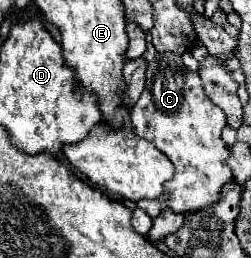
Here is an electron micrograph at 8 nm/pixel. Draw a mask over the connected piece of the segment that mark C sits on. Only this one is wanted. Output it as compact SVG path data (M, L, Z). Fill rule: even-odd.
M158 53L156 61L150 63L146 69L146 87L140 99L134 103L130 117L132 117L132 131L138 137L154 143L174 165L174 179L166 183L162 199L176 213L188 215L198 209L204 209L208 203L220 199L224 185L234 183L234 175L226 163L230 157L230 147L222 139L222 129L226 127L226 115L220 107L216 107L210 101L210 97L206 97L204 87L200 83L200 75L188 71L182 63L182 57L174 53Z

